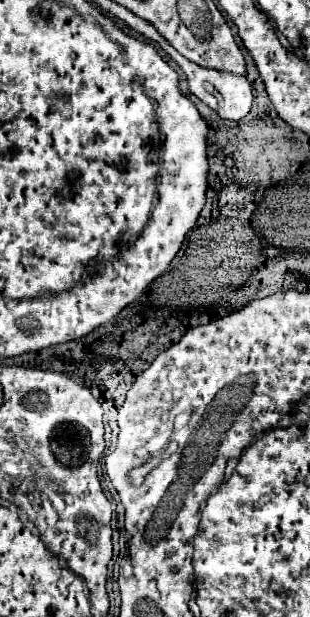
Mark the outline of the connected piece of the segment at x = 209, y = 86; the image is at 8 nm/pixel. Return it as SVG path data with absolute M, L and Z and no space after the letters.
M168 54L186 74L188 80L188 90L190 94L194 94L196 98L200 98L206 106L210 106L214 112L218 112L220 118L224 120L234 120L238 122L240 118L244 118L250 112L252 106L252 88L250 82L246 78L238 78L234 74L226 74L226 72L218 72L218 70L206 70L202 66L194 66L194 62L188 62L186 58L182 58L182 54Z

